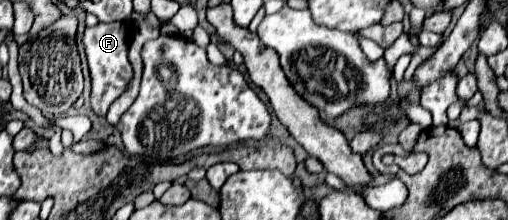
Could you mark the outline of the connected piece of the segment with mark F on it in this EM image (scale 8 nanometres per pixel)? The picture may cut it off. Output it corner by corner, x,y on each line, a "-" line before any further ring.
123,21
113,23
97,23
95,27
85,27
83,31
83,45
87,53
87,65
91,73
91,107
97,115
105,115
109,105
125,91
127,83
131,81
133,69
127,59
129,45
133,39
133,29

